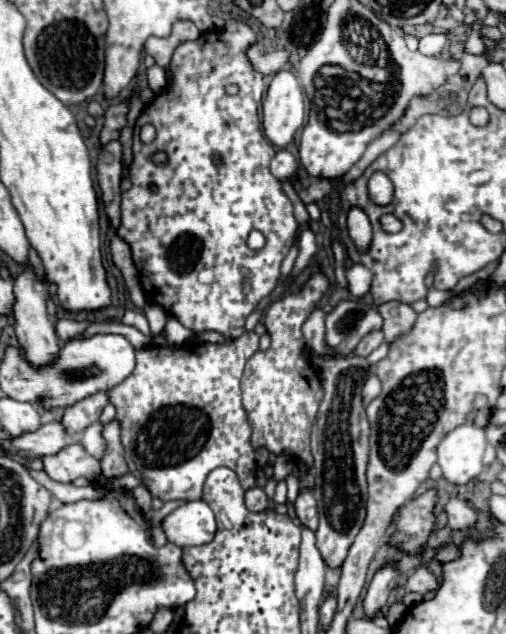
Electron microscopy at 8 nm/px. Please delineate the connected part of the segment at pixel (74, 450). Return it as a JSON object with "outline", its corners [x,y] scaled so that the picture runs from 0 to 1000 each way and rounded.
{"outline":[[[142,699],[111,718],[83,721],[87,743],[115,762],[142,762],[150,752],[194,752],[198,727],[178,721],[158,699]]]}

